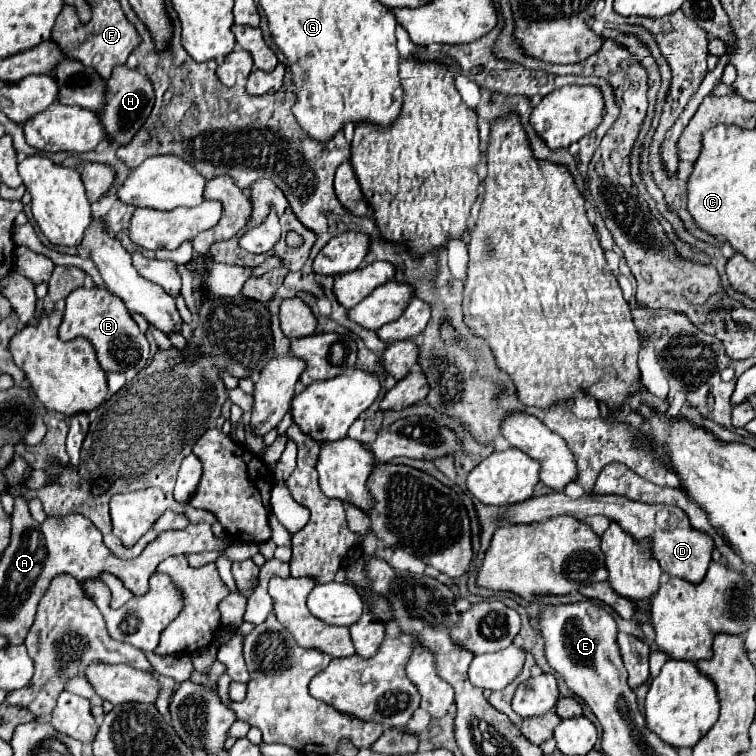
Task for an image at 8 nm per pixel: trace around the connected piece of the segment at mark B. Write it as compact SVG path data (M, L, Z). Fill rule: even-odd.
M76 288L66 298L64 320L60 326L62 340L74 340L78 336L88 338L98 354L98 362L106 372L128 372L128 368L142 370L150 358L150 344L132 320L128 308L118 296L110 294L104 288Z

